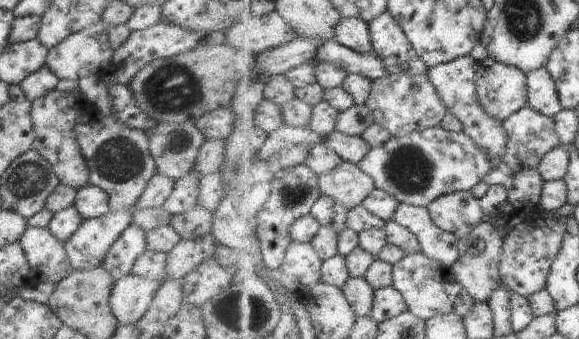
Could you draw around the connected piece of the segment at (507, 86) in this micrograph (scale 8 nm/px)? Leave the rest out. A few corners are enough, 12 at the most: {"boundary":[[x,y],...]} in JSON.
{"boundary":[[497,59],[477,84],[489,114],[508,121],[529,105],[529,76]]}

